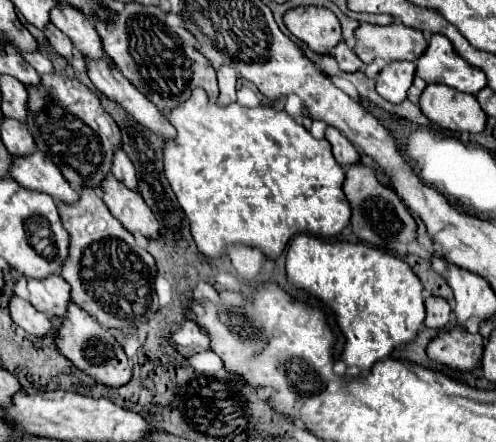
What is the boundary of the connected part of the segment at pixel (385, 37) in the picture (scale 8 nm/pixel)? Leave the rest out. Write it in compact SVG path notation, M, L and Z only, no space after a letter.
M360 23L354 31L356 55L366 63L388 65L392 61L416 61L428 47L424 33L404 23L372 25Z

